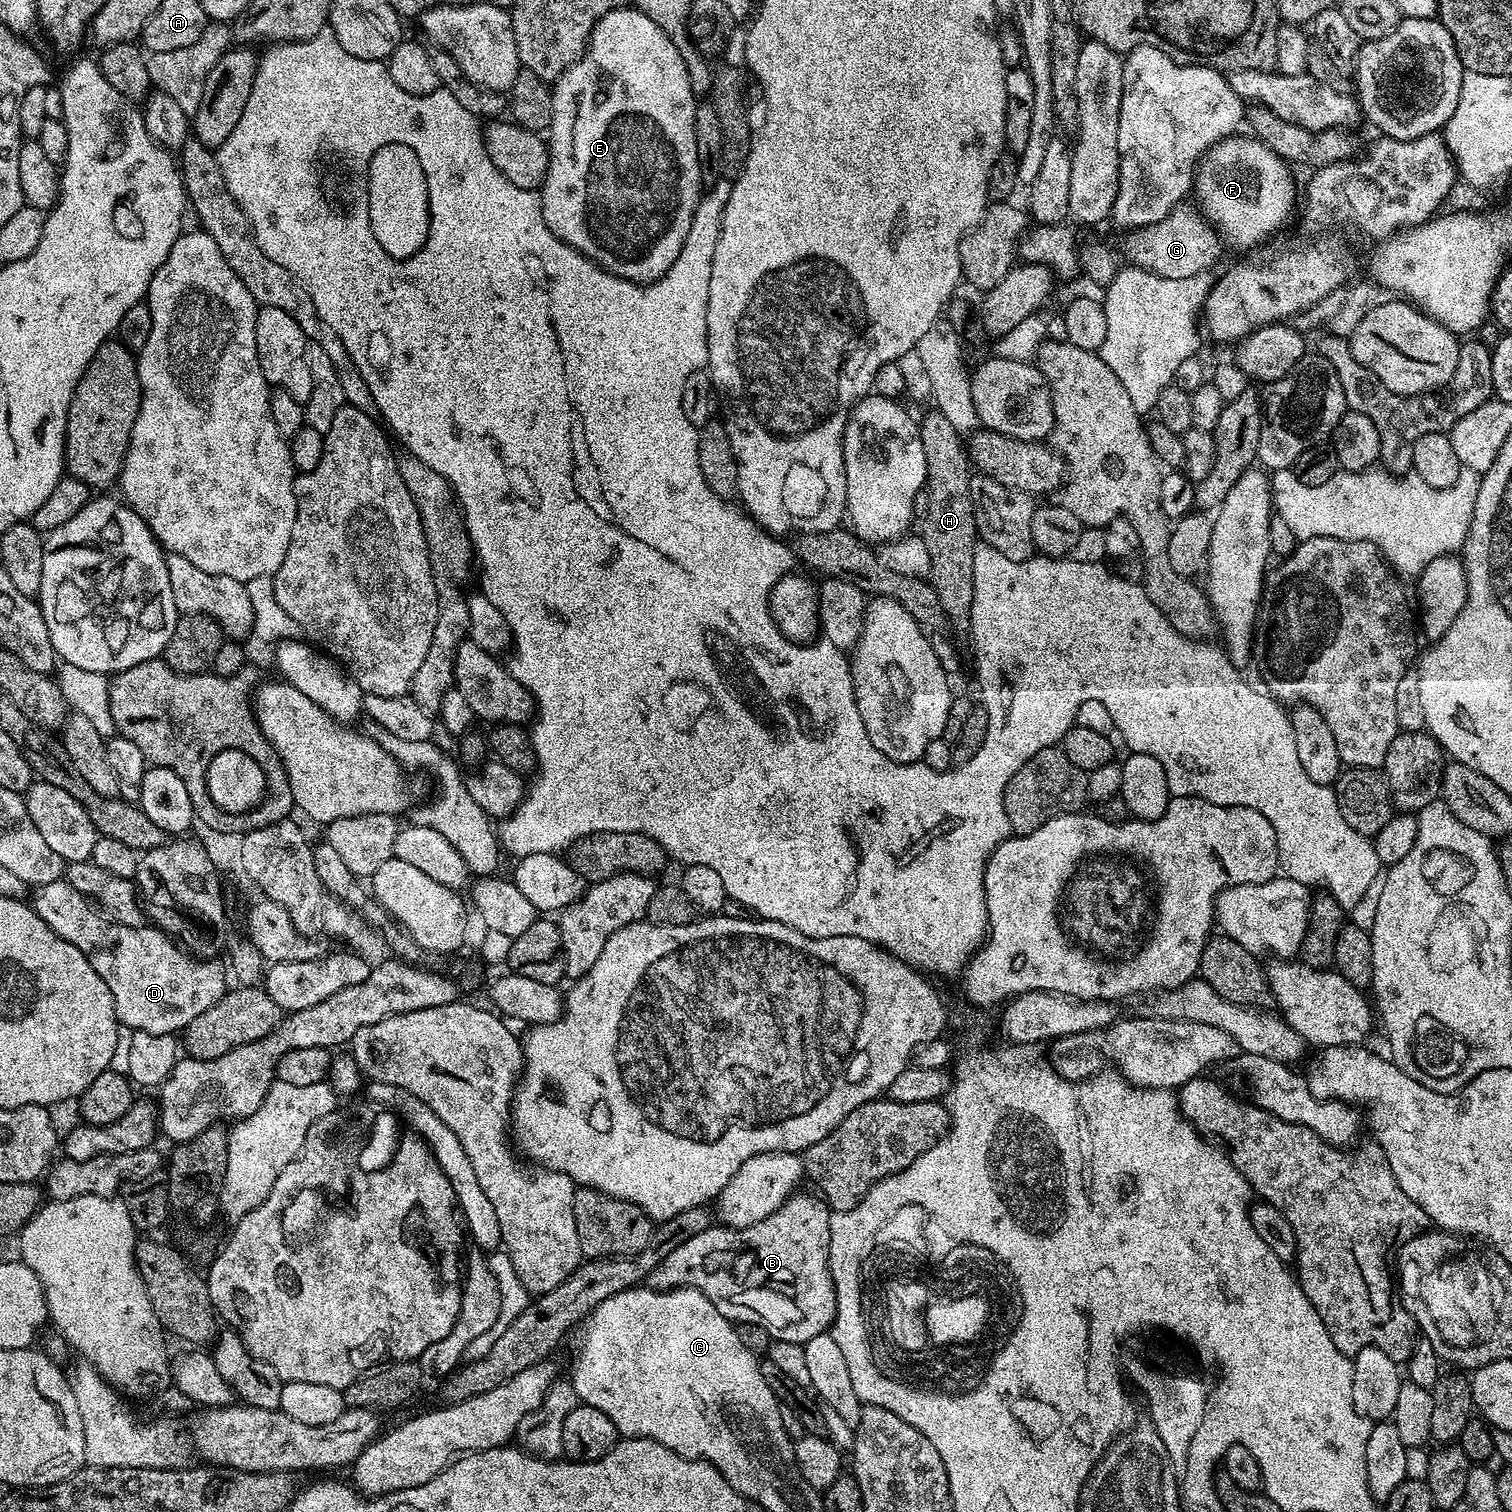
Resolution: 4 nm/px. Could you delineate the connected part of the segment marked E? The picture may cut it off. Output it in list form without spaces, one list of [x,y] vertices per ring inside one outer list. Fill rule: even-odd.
[[[635,6],[615,8],[605,14],[596,23],[592,37],[588,39],[588,48],[583,56],[571,64],[555,81],[552,88],[552,126],[546,133],[548,146],[548,169],[546,178],[539,193],[540,209],[544,221],[555,236],[572,248],[577,248],[584,256],[588,256],[595,264],[621,276],[633,280],[636,284],[652,284],[666,274],[666,270],[674,264],[674,258],[682,250],[682,242],[686,242],[686,234],[690,234],[690,222],[694,218],[696,203],[702,195],[697,147],[694,140],[694,116],[698,97],[692,92],[690,74],[686,74],[686,62],[682,62],[682,54],[678,54],[678,46],[670,42],[670,38],[646,14],[642,14]]]

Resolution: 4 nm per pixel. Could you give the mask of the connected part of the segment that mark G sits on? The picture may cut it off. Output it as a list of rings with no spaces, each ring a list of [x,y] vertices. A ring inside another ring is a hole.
[[[1192,202],[1177,204],[1170,214],[1166,214],[1166,218],[1162,218],[1162,222],[1154,222],[1145,228],[1133,228],[1125,236],[1128,236],[1124,240],[1127,263],[1162,278],[1190,278],[1199,272],[1208,272],[1215,266],[1222,249],[1220,233]]]

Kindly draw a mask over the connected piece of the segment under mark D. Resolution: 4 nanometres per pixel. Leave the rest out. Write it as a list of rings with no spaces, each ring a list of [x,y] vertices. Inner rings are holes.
[[[61,878],[59,880],[55,880],[54,882],[46,882],[45,884],[39,885],[35,889],[36,892],[30,897],[30,903],[33,910],[38,914],[38,918],[42,918],[42,922],[46,922],[46,926],[50,926],[50,930],[54,930],[54,934],[58,934],[58,938],[66,938],[66,942],[70,942],[70,946],[78,946],[78,950],[82,950],[82,954],[86,954],[86,958],[90,962],[90,966],[94,966],[94,970],[98,970],[98,974],[102,978],[102,982],[106,982],[106,986],[110,986],[110,994],[114,998],[114,1010],[116,1011],[116,1019],[120,1021],[121,1025],[124,1025],[128,1028],[131,1028],[134,1032],[145,1032],[146,1034],[166,1034],[167,1036],[171,1036],[173,1034],[183,1033],[184,1029],[188,1027],[190,1022],[194,1022],[194,1018],[198,1018],[198,1014],[202,1014],[206,1010],[210,1010],[210,1006],[214,1006],[214,1002],[218,1002],[222,997],[224,997],[224,993],[226,991],[226,985],[224,985],[224,970],[226,974],[226,968],[219,959],[216,958],[197,958],[192,955],[191,952],[185,950],[173,937],[169,936],[166,932],[161,932],[159,928],[155,926],[141,926],[139,928],[135,928],[134,926],[126,926],[125,924],[118,924],[114,920],[109,920],[107,916],[103,915],[101,909],[99,907],[94,906],[93,901],[89,899],[87,896],[83,896],[78,890],[74,890],[74,886],[70,886],[67,882],[67,879]]]

